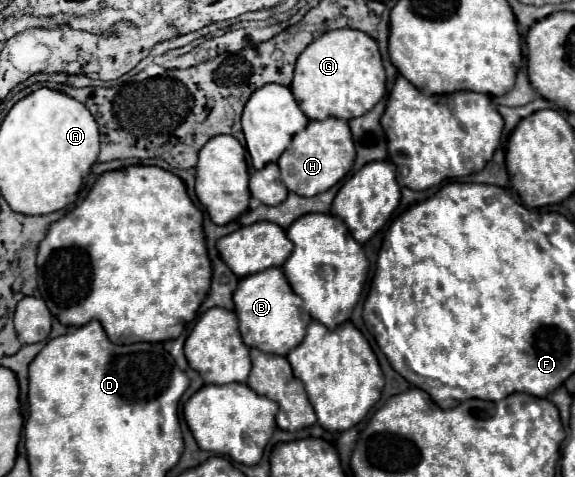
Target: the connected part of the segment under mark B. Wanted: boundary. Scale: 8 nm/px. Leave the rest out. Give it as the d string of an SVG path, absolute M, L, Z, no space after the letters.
M270 267L262 273L244 277L234 293L236 315L240 321L240 335L248 347L256 347L270 355L288 355L294 345L306 335L306 325L312 321L304 301L290 289L282 269Z

